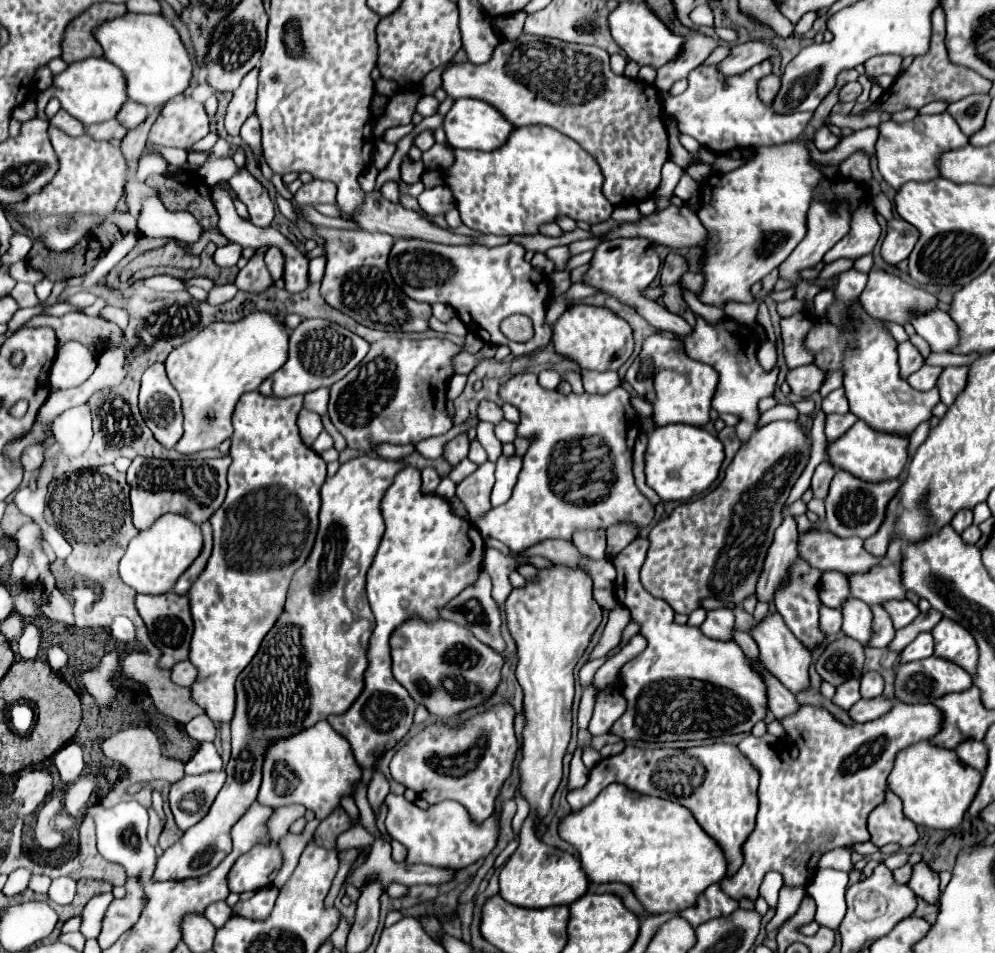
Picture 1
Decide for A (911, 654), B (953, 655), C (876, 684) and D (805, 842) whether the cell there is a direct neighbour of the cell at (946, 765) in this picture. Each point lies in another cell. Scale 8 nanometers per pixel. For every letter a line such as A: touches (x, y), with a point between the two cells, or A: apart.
A: apart
B: apart
C: apart
D: touches (897, 754)

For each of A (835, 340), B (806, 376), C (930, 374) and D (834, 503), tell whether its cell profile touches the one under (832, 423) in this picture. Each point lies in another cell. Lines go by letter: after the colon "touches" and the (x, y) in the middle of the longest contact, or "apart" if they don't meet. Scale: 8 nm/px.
A: touches (854, 414)
B: apart
C: apart
D: apart

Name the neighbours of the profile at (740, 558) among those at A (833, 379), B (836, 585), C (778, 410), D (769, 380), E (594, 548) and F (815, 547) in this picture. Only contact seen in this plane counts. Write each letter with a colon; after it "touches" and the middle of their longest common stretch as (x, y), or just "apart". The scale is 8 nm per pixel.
A: apart
B: apart
C: touches (777, 420)
D: touches (749, 437)
E: apart
F: apart

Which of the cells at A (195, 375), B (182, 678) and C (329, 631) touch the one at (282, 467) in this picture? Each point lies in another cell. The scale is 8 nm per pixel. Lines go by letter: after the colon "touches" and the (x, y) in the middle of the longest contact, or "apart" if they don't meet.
A: touches (234, 409)
B: touches (196, 669)
C: touches (285, 599)

